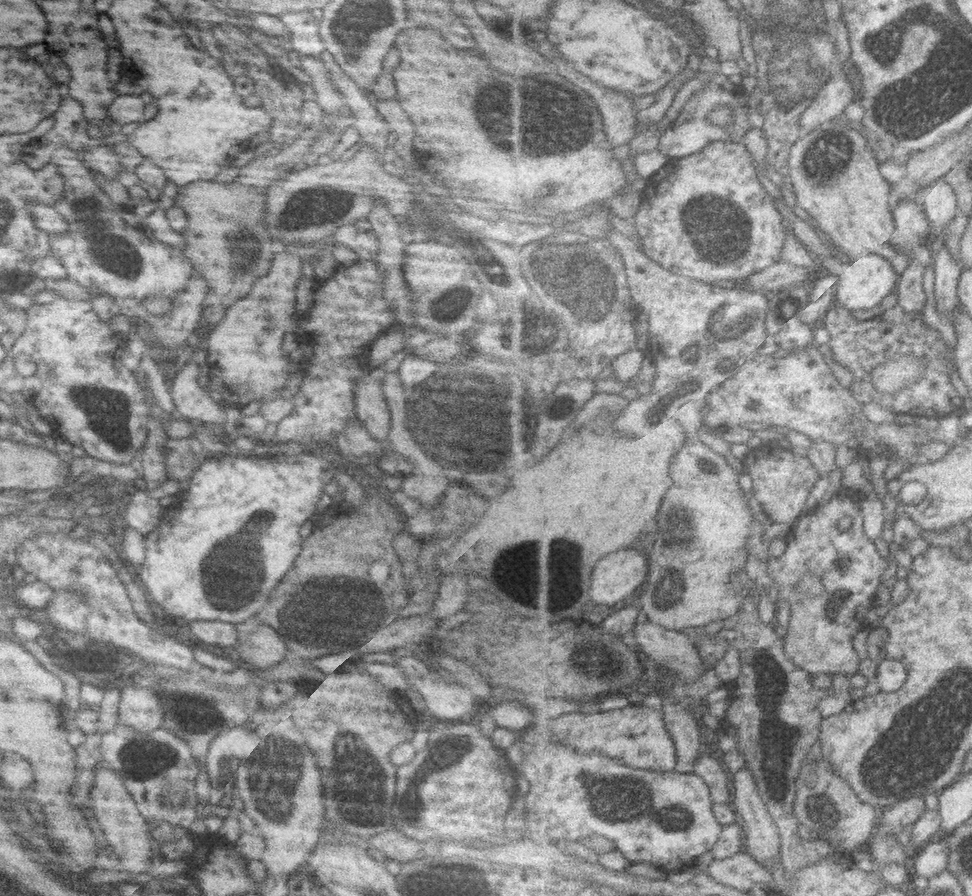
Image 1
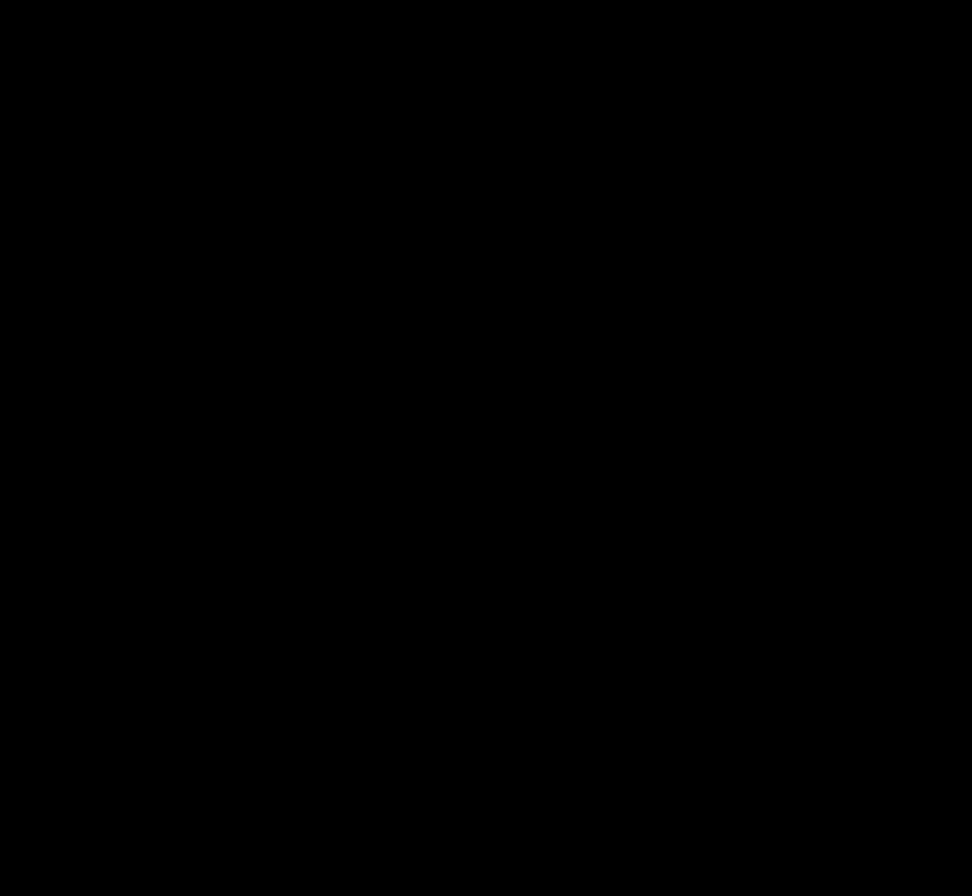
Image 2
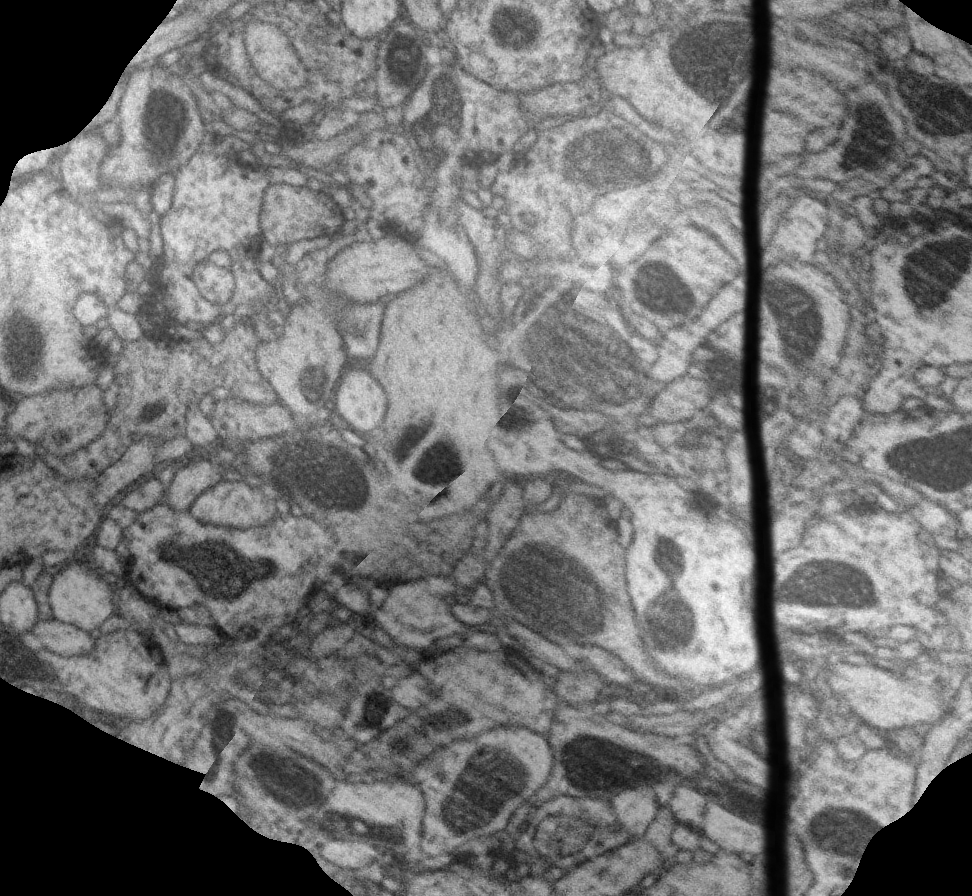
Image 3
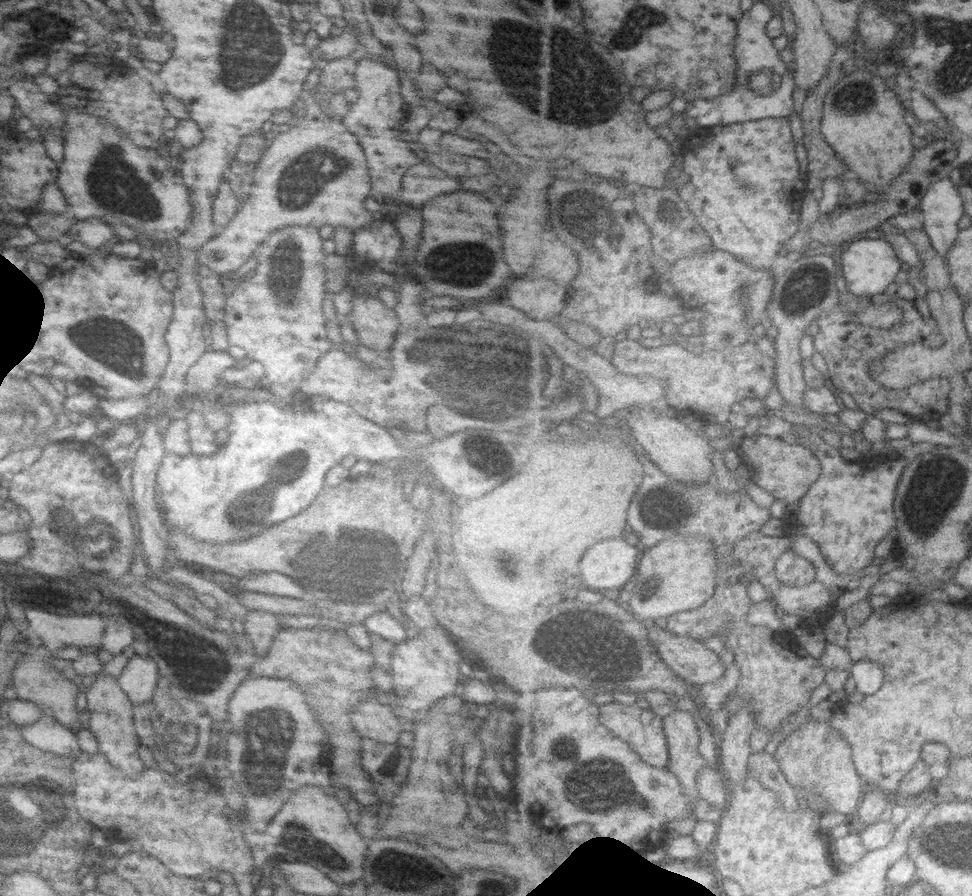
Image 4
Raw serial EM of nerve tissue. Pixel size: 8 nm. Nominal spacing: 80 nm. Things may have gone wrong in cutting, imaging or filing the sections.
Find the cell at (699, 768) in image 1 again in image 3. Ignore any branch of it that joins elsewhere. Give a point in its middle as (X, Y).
(140, 495)

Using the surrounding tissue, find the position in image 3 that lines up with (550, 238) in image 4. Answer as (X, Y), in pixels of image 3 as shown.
(629, 196)

